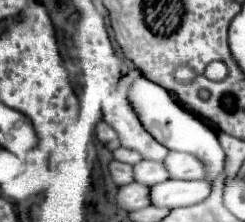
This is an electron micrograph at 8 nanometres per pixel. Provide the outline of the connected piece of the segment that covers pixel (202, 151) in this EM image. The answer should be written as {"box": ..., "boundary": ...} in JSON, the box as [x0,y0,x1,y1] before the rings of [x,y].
{"box":[130,76,224,182],"boundary":[[[144,76],[136,78],[134,84],[130,86],[130,102],[134,106],[134,110],[138,110],[138,116],[142,118],[142,124],[146,124],[146,130],[150,130],[154,134],[154,138],[158,138],[158,142],[162,142],[166,148],[170,150],[178,150],[178,152],[190,152],[196,158],[202,158],[202,162],[206,164],[208,170],[208,182],[214,182],[214,178],[222,172],[224,166],[224,150],[218,142],[218,134],[200,122],[198,116],[194,116],[192,112],[186,112],[180,104],[176,104],[172,100],[172,96],[158,84],[146,80]]]}

